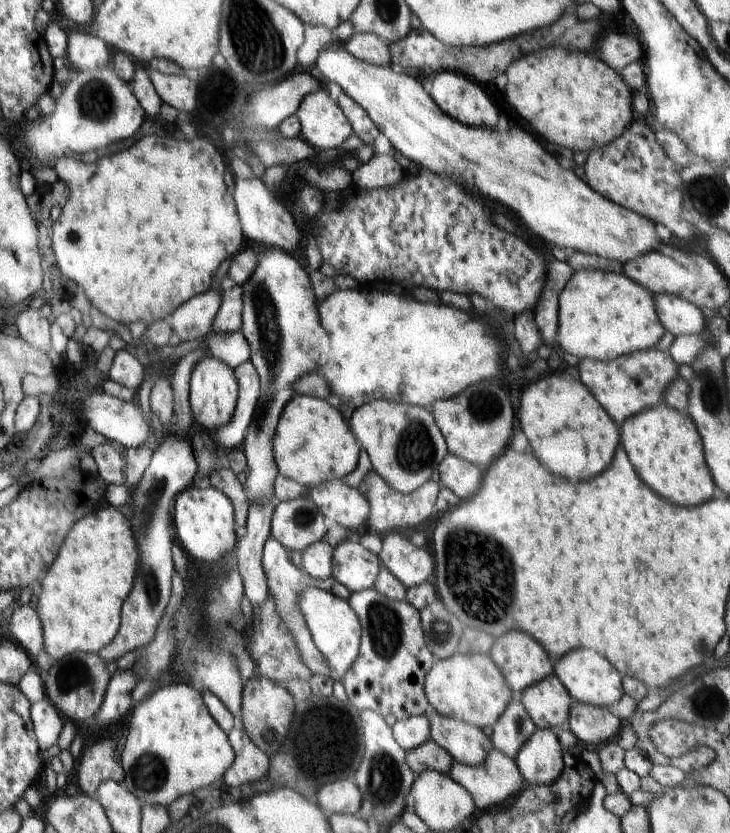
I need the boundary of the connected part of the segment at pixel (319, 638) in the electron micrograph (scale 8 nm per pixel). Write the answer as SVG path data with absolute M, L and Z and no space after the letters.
M305 586L298 595L299 609L312 635L316 648L325 656L330 668L330 678L341 681L359 653L361 626L358 617L347 600L338 598L330 590Z

